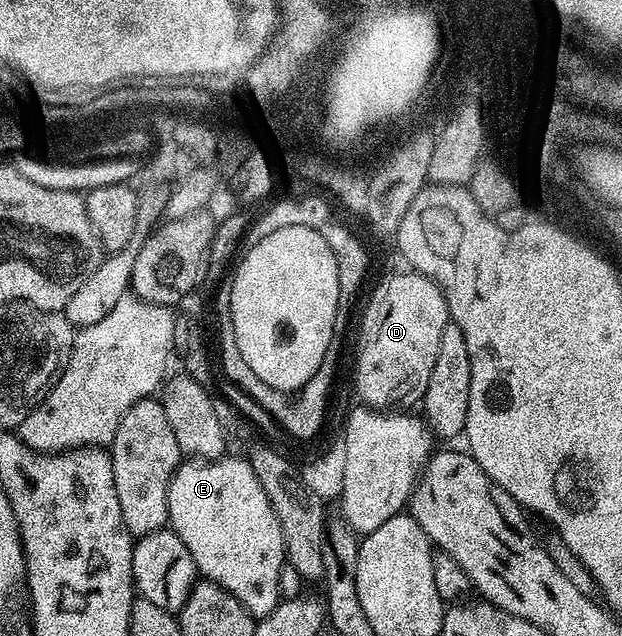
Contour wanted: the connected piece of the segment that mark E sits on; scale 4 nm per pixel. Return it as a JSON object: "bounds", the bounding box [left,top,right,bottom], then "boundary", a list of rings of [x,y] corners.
{"bounds":[168,457,286,619],"boundary":[[[247,457],[181,461],[168,489],[168,521],[171,530],[186,544],[201,579],[226,588],[257,619],[274,612],[282,600],[280,573],[286,565],[284,537],[278,516]]]}

